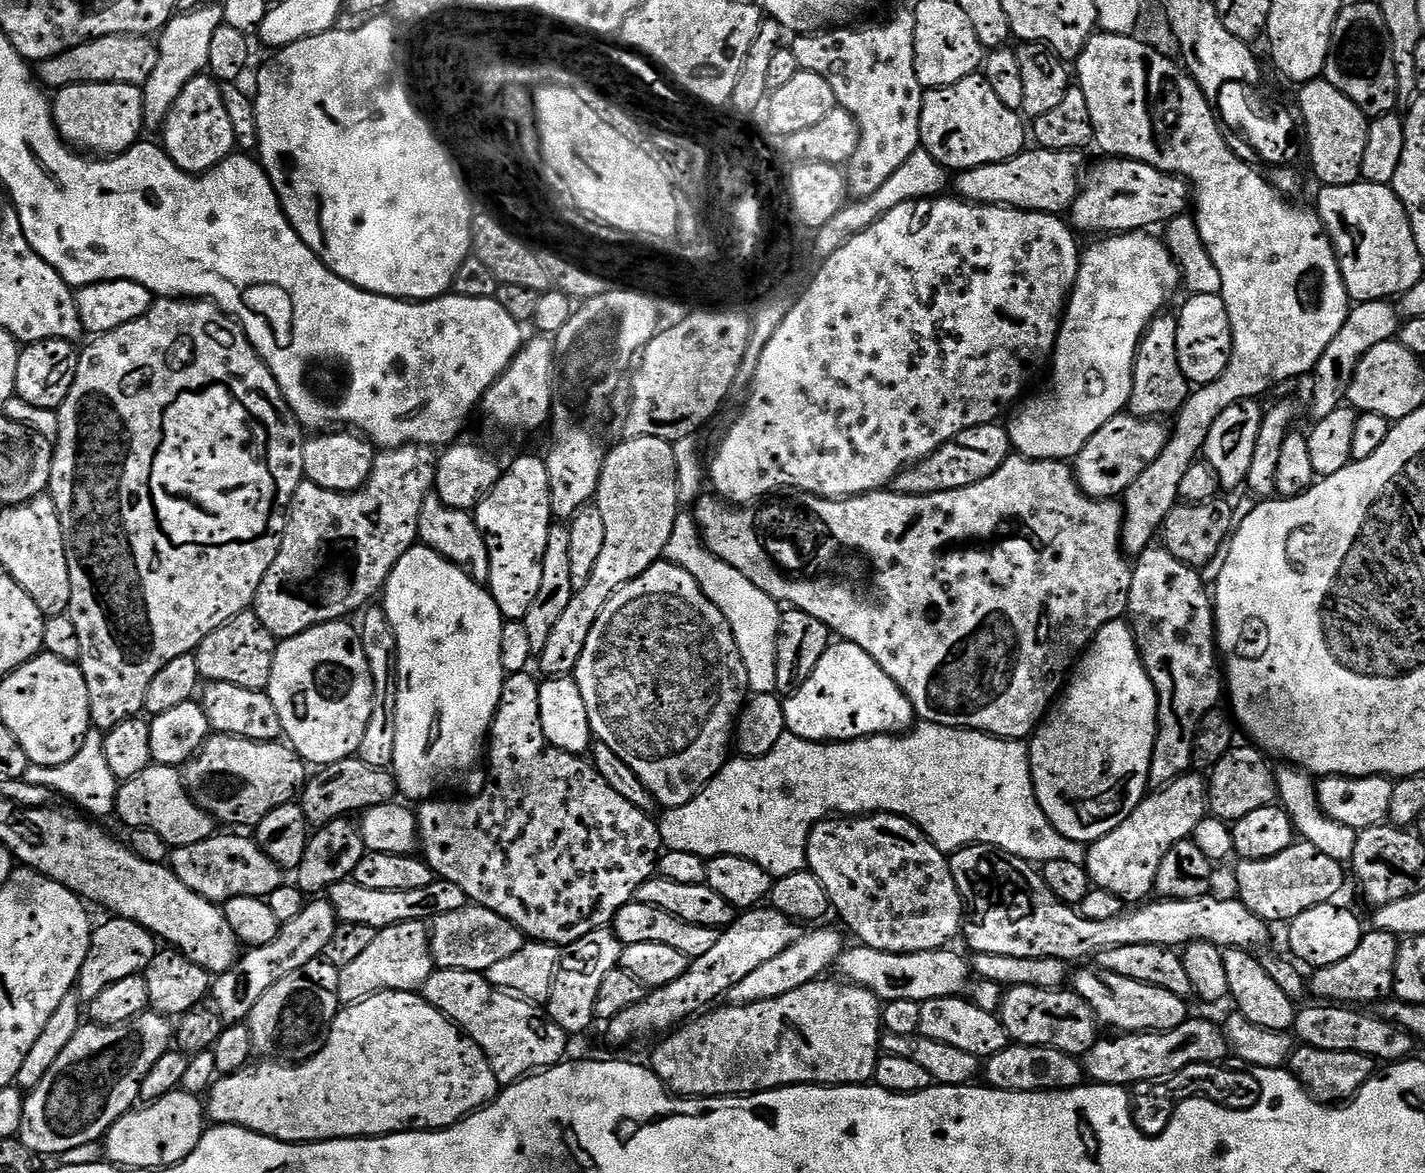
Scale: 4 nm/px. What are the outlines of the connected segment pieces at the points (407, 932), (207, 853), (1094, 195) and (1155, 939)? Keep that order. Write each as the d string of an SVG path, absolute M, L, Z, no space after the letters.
M425 921L402 922L389 928L381 928L374 942L370 942L362 955L350 966L340 969L338 978L338 998L341 1005L357 1004L365 996L375 992L416 992L434 971L432 947L430 946L430 928Z
M214 834L209 840L194 842L194 846L173 848L170 852L170 867L184 885L194 890L194 894L202 894L202 898L221 906L234 898L265 899L270 894L274 894L274 890L278 890L278 886L286 880L285 869L278 867L270 858L266 858L266 854L256 845L251 835L220 836L220 834Z
M1104 158L1101 164L1092 168L1092 177L1076 195L1076 201L1070 209L1070 224L1077 233L1100 232L1096 234L1119 234L1122 232L1142 232L1155 229L1155 224L1164 226L1176 216L1183 216L1190 208L1190 185L1180 176L1171 176L1168 172L1159 172L1154 166L1137 160L1123 158Z
M972 844L969 848L960 848L951 853L950 863L952 865L952 873L954 874L954 882L958 886L958 894L964 899L966 909L966 919L962 929L963 939L968 939L968 944L972 947L973 953L981 952L982 954L1007 954L1010 958L1058 958L1075 962L1075 960L1084 960L1095 957L1096 953L1113 948L1114 946L1162 946L1173 950L1183 949L1189 944L1212 944L1218 949L1225 948L1242 948L1245 950L1263 949L1264 943L1268 940L1268 931L1270 925L1268 921L1258 918L1258 914L1254 914L1247 908L1238 898L1232 900L1219 900L1215 894L1207 896L1199 896L1198 898L1186 898L1185 900L1165 900L1163 898L1153 899L1151 902L1141 903L1139 906L1133 907L1131 910L1125 910L1114 918L1106 918L1106 922L1090 922L1081 914L1073 905L1063 904L1056 895L1050 890L1050 886L1046 886L1043 875L1029 861L1018 858L1014 854L1006 854L997 848L991 848L989 844Z

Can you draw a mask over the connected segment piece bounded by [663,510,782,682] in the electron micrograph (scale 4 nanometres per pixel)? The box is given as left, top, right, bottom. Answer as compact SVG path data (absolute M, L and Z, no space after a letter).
M681 511L674 522L674 534L670 534L670 542L666 542L663 559L669 564L677 564L686 570L702 586L706 598L722 610L726 622L730 622L730 630L734 634L734 642L738 646L738 654L742 654L742 662L746 662L746 678L749 682L768 680L775 682L778 678L778 662L776 661L776 639L778 638L778 622L781 605L770 598L750 578L742 578L734 566L722 562L704 545L704 539L696 525L695 515L691 511Z

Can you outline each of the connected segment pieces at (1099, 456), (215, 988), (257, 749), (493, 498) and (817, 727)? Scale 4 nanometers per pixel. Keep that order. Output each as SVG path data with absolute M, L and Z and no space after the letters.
M1131 414L1110 418L1110 422L1106 422L1106 426L1102 426L1102 430L1098 430L1098 434L1094 434L1074 457L1078 486L1091 500L1123 497L1124 491L1142 478L1142 470L1162 454L1169 435L1169 425L1156 418L1145 419Z
M316 898L305 903L302 914L298 918L290 918L290 922L280 925L280 933L266 946L248 948L237 960L229 972L221 972L215 977L210 993L211 1003L220 1014L225 1025L238 1024L247 1021L250 1010L254 1010L258 998L274 986L274 982L282 982L286 974L290 974L306 962L321 959L326 950L326 942L330 942L338 923L336 911L327 899Z
M209 735L200 751L183 765L184 789L199 808L206 810L213 821L224 824L249 824L255 826L278 806L293 803L306 783L306 765L299 754L284 742L258 742L237 736Z
M520 456L505 467L500 481L474 509L478 530L486 538L490 554L487 589L505 621L524 621L542 583L542 558L546 554L548 532L553 526L550 474L547 463L536 456Z
M829 643L814 674L802 682L798 691L784 700L786 726L791 735L803 740L843 742L863 740L866 736L903 734L917 719L906 694L857 644Z

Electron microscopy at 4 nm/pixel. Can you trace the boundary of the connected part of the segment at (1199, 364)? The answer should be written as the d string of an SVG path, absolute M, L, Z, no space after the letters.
M1196 294L1189 295L1188 301L1181 306L1176 316L1178 322L1178 366L1182 366L1182 374L1189 385L1199 386L1214 382L1226 370L1226 366L1232 357L1232 331L1230 330L1230 318L1226 314L1226 306L1220 295Z

